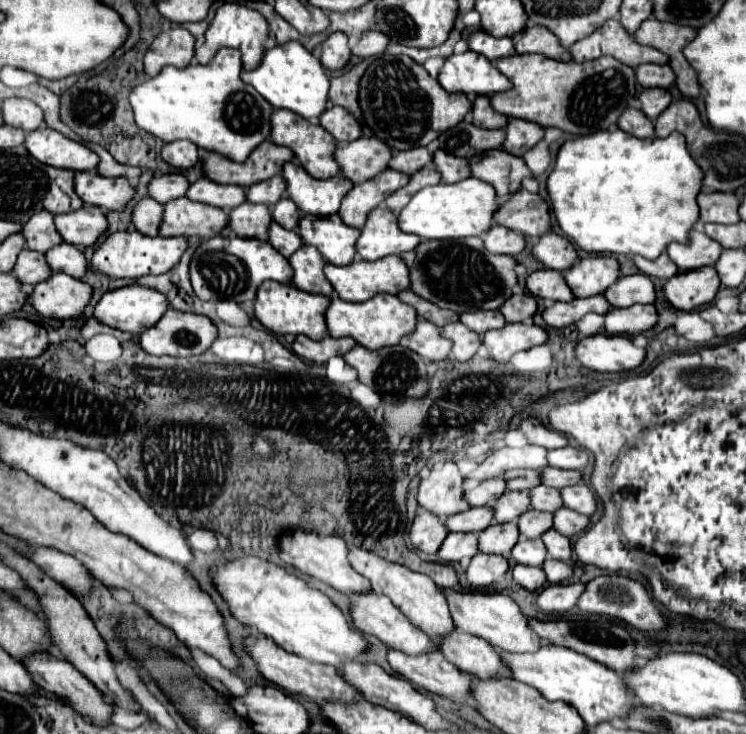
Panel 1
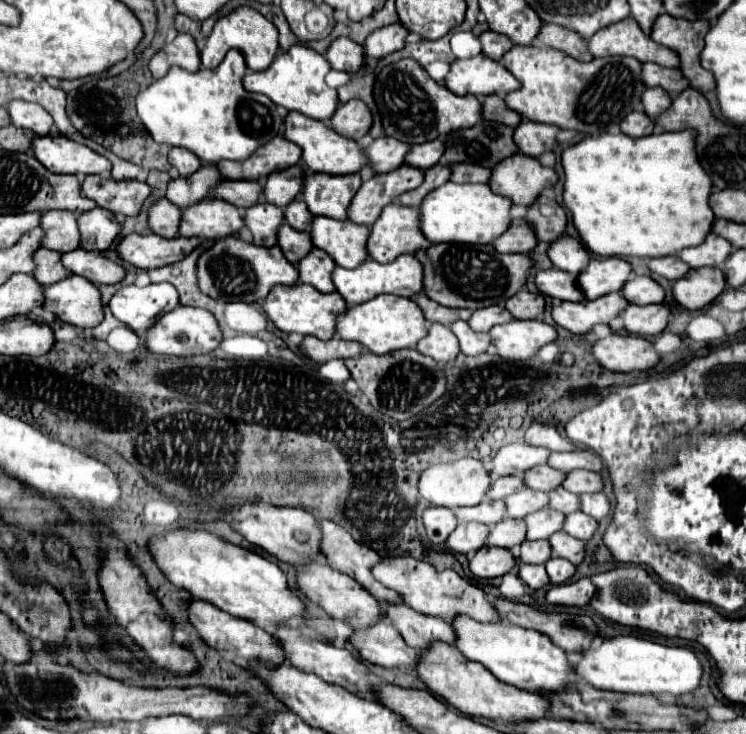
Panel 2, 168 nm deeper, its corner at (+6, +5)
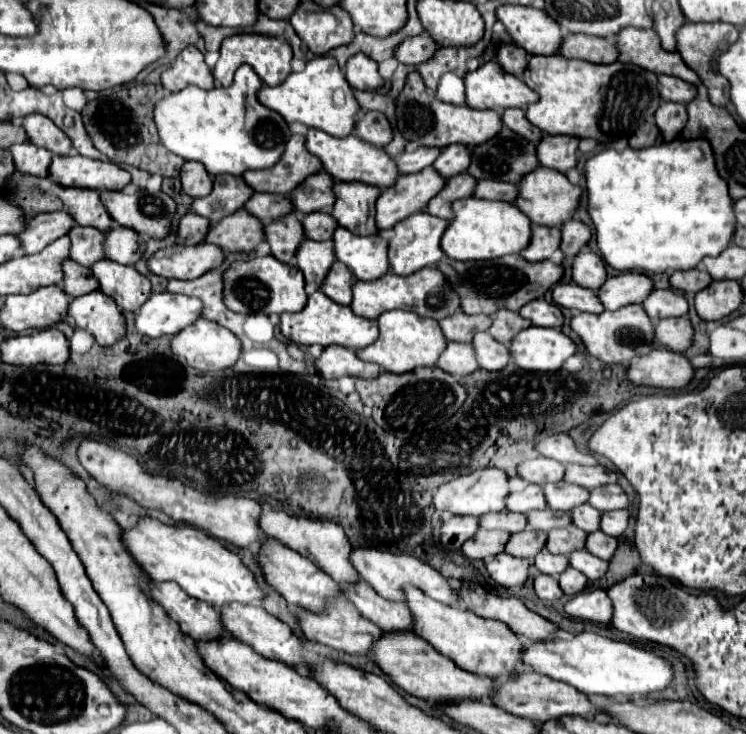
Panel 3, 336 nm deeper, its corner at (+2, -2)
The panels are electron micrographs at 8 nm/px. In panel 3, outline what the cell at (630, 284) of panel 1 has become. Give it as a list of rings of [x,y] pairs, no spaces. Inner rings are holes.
[[[652,290],[642,306],[652,322],[670,316],[684,316],[688,312],[686,298],[676,290]]]

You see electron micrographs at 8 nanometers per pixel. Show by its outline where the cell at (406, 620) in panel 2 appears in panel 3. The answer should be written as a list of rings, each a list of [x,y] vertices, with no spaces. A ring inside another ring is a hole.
[[[368,582],[358,584],[346,584],[344,590],[348,590],[348,600],[364,614],[364,618],[376,622],[384,632],[414,632],[416,620],[412,618],[412,612],[402,602],[390,602],[382,596],[378,596]]]

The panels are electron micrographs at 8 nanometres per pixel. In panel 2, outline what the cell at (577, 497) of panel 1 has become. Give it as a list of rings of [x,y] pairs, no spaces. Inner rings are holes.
[[[590,493],[590,495],[580,495],[582,501],[582,511],[596,521],[604,519],[610,513],[610,501],[604,493]]]

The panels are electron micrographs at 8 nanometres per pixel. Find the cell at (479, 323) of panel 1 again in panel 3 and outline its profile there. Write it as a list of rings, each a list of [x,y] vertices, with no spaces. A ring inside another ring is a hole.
[[[498,310],[496,314],[492,314],[492,326],[488,330],[488,334],[498,340],[498,342],[504,342],[508,344],[512,340],[514,334],[518,334],[520,330],[528,328],[530,322],[520,318],[518,312],[512,312],[512,310]]]

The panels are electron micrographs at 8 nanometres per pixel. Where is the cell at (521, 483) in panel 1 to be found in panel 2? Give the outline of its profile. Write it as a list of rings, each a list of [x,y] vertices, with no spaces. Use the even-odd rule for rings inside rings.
[[[538,465],[524,473],[524,485],[536,491],[554,491],[564,481],[564,473],[552,469],[550,465]]]

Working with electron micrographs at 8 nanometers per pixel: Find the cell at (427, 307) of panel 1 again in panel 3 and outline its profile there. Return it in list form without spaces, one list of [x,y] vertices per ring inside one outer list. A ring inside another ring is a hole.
[[[456,312],[452,316],[438,320],[438,326],[442,328],[446,340],[456,340],[456,342],[472,342],[472,334],[488,330],[490,324],[492,324],[490,316],[484,314],[468,316],[464,312]]]

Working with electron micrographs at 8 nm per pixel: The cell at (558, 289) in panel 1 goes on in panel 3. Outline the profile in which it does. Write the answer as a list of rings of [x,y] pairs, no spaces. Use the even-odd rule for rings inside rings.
[[[574,282],[570,284],[556,284],[552,290],[552,298],[558,306],[570,308],[570,310],[580,310],[580,312],[602,312],[604,306],[596,298],[594,290],[582,288]]]

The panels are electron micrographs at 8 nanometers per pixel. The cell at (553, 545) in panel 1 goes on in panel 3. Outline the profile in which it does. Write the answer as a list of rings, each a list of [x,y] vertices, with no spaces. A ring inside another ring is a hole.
[[[574,550],[574,552],[568,556],[568,560],[570,560],[570,566],[572,566],[572,568],[580,570],[582,574],[586,574],[590,580],[600,578],[600,576],[608,570],[608,562],[592,556],[588,550]]]

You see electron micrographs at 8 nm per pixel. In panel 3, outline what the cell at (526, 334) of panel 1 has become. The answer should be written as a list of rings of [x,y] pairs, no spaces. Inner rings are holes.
[[[530,326],[518,332],[510,344],[512,362],[524,370],[558,370],[576,352],[576,344],[558,328]]]

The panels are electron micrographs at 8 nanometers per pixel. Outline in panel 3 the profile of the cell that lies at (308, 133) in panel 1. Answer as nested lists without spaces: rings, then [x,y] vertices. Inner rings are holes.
[[[310,128],[308,134],[306,134],[306,148],[308,148],[308,152],[312,152],[314,156],[320,158],[324,170],[334,180],[364,182],[364,184],[370,184],[370,186],[388,188],[388,186],[392,186],[392,182],[398,176],[394,160],[382,148],[376,148],[376,146],[364,142],[364,140],[360,140],[354,134],[350,134],[346,138],[332,138],[330,134],[324,134],[322,130]]]

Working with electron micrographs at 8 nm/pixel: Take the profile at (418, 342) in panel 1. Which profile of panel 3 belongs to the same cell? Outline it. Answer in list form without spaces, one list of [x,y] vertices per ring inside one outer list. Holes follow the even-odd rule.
[[[448,342],[446,350],[438,358],[438,368],[446,370],[450,374],[458,374],[458,376],[466,376],[466,374],[474,372],[478,368],[478,362],[474,358],[472,344]]]

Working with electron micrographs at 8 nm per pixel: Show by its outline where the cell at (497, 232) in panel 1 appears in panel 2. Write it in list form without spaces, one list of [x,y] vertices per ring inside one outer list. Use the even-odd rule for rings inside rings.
[[[520,207],[520,211],[516,209],[516,219],[512,221],[510,229],[492,243],[496,247],[496,251],[500,251],[500,253],[528,253],[536,247],[538,239],[534,235],[532,227],[528,227],[528,223],[524,223],[524,211],[526,211],[526,207]]]

